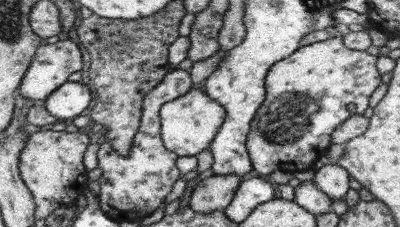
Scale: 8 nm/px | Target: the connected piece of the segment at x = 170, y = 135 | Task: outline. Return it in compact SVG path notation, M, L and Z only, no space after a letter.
M189 88L181 97L161 105L158 111L160 138L165 149L179 157L195 156L207 148L225 117L224 109L205 92Z

